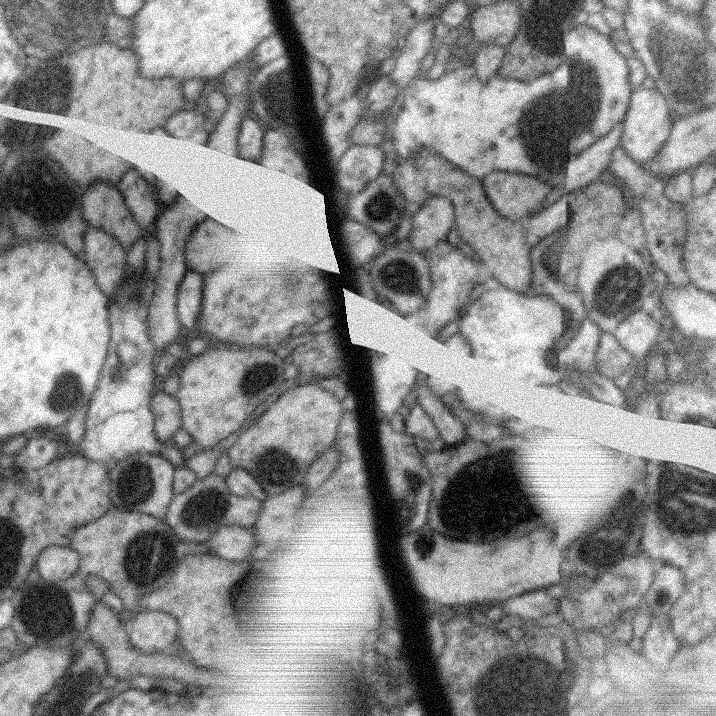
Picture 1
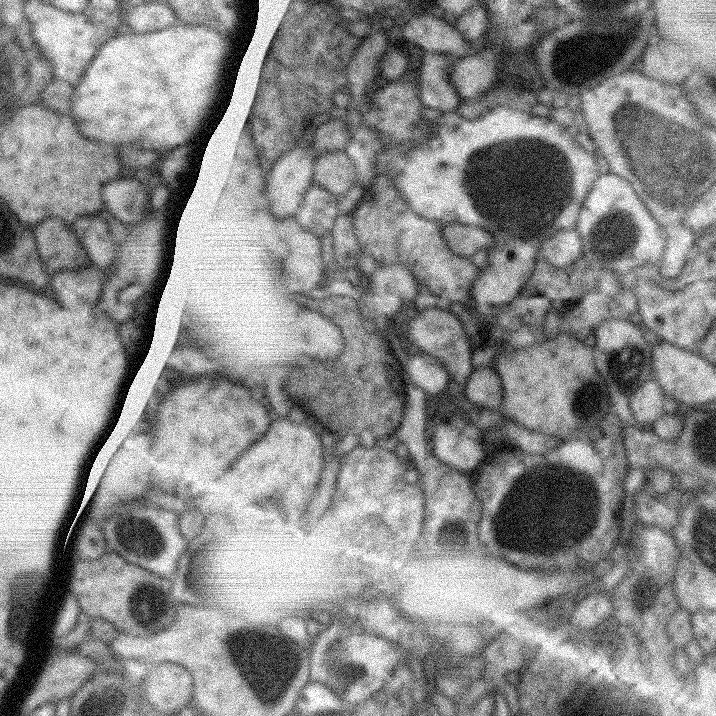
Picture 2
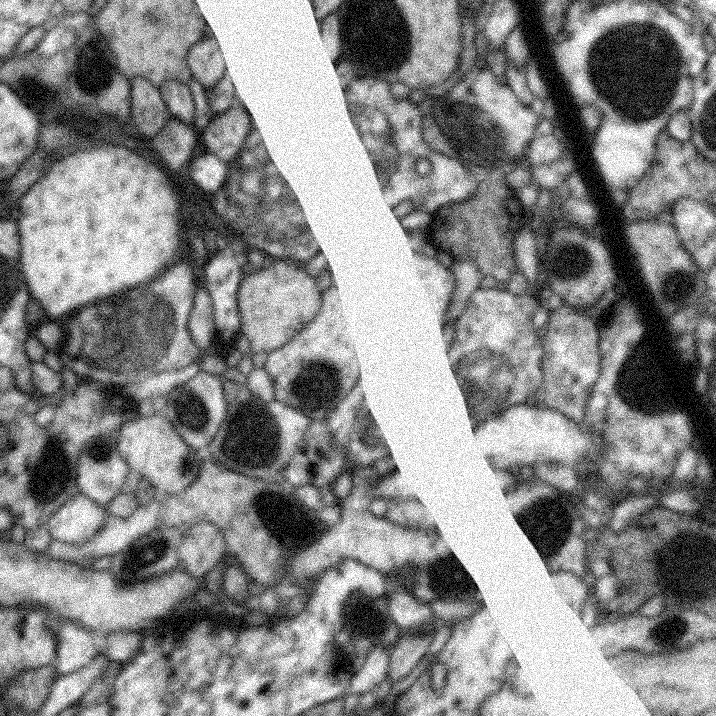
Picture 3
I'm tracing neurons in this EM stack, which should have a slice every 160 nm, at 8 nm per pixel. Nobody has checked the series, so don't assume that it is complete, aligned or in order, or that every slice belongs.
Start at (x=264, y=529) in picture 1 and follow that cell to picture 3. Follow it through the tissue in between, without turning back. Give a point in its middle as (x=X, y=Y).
(x=341, y=422)

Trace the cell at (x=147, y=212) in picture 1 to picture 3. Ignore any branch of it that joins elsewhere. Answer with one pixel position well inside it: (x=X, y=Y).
(x=179, y=99)

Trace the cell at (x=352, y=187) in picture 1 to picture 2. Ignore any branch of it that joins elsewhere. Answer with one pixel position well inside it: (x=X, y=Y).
(x=319, y=211)

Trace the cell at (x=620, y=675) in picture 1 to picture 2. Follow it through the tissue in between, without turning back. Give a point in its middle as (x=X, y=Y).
(x=647, y=598)

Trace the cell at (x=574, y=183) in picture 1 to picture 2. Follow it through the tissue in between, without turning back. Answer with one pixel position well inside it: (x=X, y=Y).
(x=564, y=247)

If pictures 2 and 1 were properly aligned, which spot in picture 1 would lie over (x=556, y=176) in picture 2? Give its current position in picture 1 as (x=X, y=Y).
(x=598, y=87)

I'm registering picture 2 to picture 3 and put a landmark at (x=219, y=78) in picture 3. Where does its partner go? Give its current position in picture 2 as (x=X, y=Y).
(x=155, y=207)

